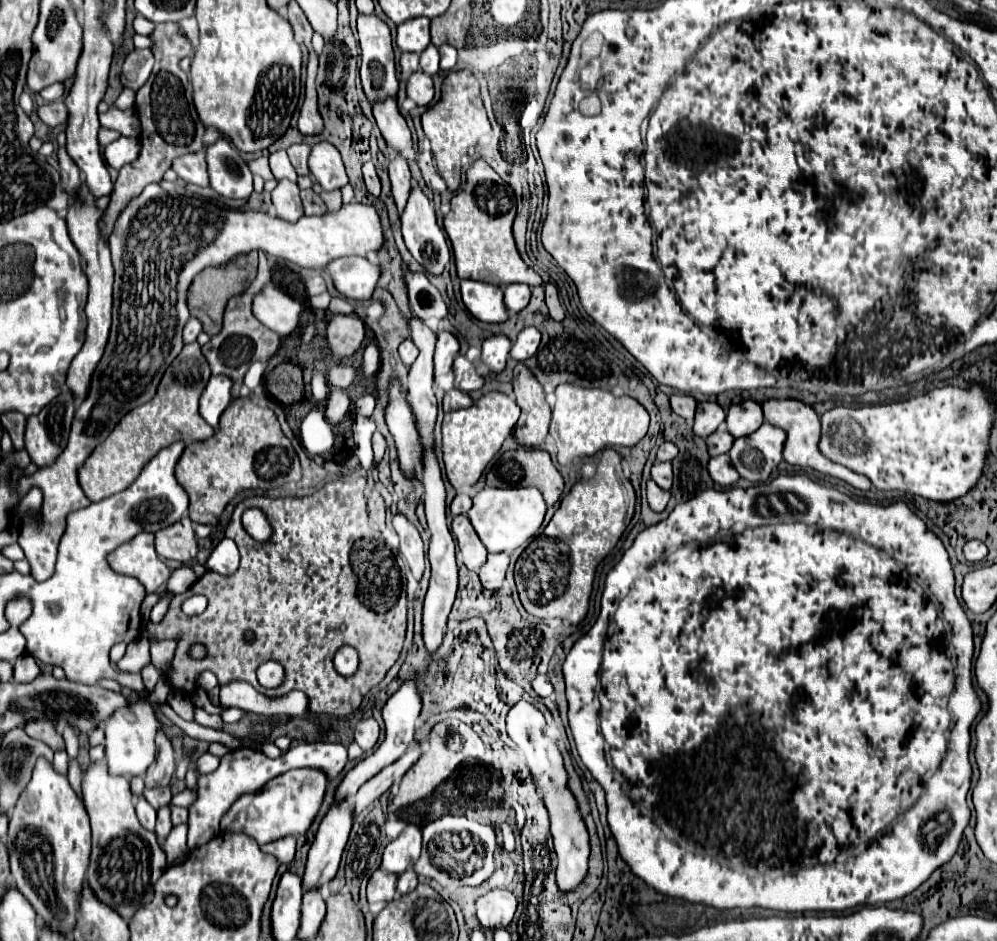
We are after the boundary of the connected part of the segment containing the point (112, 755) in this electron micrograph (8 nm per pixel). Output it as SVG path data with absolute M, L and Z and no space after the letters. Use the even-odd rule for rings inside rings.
M145 699L131 703L129 707L117 709L115 715L105 725L105 743L103 745L105 745L109 775L121 775L121 777L131 779L131 777L137 777L137 771L145 771L145 741L153 741L159 727L161 725L153 717L153 709L151 709L149 701L145 701Z

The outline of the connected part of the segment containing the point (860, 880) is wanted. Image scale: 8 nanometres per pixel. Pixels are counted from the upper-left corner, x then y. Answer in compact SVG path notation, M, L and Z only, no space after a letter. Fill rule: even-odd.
M803 472L796 474L781 474L769 483L759 483L749 489L729 489L729 491L715 491L707 489L693 497L691 501L685 501L677 505L671 515L647 529L643 529L635 543L625 551L623 559L611 569L605 581L605 591L601 597L601 613L597 623L591 627L587 635L583 635L567 655L563 663L563 675L567 683L567 701L569 701L569 725L575 737L575 745L579 751L581 761L591 771L593 779L603 787L607 804L607 821L611 827L611 833L617 841L621 857L627 861L631 871L641 877L645 883L649 883L653 889L657 889L663 895L679 897L691 903L703 903L717 909L733 909L733 907L765 907L785 913L801 913L801 911L825 911L841 912L843 909L851 909L857 905L877 905L887 903L893 899L901 899L907 893L915 891L941 863L947 863L953 857L953 851L957 851L957 843L963 835L963 827L969 823L969 807L967 807L967 791L971 781L971 763L969 763L969 745L971 735L969 727L973 719L977 717L981 705L977 699L977 693L972 686L972 659L973 659L973 629L971 623L962 608L959 600L955 597L955 577L949 563L947 549L943 547L941 539L927 529L927 525L919 519L903 501L891 503L887 507L863 503L861 500L851 499L849 495L839 493L829 485L821 485L810 479ZM787 495L793 495L793 501L799 501L801 511L789 511L789 499ZM775 507L787 507L787 515L793 515L791 521L773 521ZM953 657L957 659L956 667L953 669ZM605 745L609 745L611 753L611 765L605 759ZM613 767L623 775L623 783L613 779ZM937 813L941 813L941 833L933 833L929 837L923 833L923 827L929 819L933 819Z

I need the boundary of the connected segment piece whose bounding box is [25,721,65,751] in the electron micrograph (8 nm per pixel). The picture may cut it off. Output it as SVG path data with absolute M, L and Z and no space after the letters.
M37 721L37 723L27 723L25 725L25 733L29 733L33 739L43 741L45 745L49 745L53 751L63 751L65 743L61 733L57 733L53 723L45 723L45 721Z

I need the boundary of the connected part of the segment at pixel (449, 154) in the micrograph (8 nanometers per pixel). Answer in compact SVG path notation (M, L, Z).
M469 69L451 71L441 87L441 99L429 107L421 115L421 125L431 141L431 149L437 161L437 171L445 179L451 191L457 191L461 183L461 159L467 155L471 145L477 145L479 137L491 131L491 123L487 119L483 101L481 101L481 87Z

